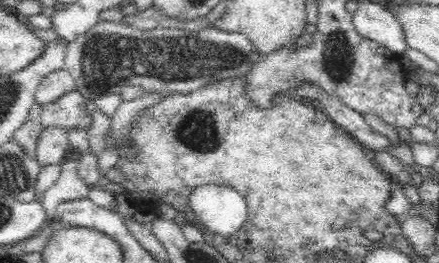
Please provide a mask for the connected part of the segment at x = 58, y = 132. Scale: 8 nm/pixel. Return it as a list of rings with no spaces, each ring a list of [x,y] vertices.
[[[45,127],[37,141],[37,160],[39,165],[60,164],[71,147],[68,140],[68,129],[65,127]]]

